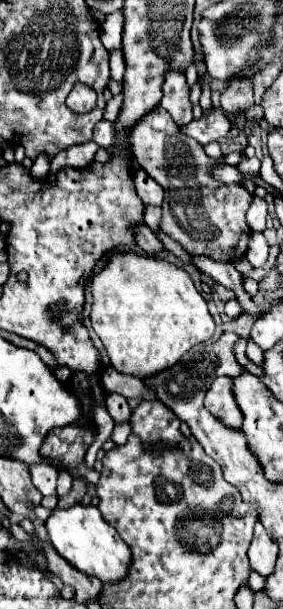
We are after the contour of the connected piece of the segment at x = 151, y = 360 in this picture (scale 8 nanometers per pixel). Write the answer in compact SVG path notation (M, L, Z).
M117 253L109 259L101 273L93 277L93 309L91 309L91 325L99 335L105 351L109 353L111 367L119 373L135 375L135 377L151 377L151 373L161 373L167 367L173 367L191 347L207 341L213 331L215 323L209 313L207 301L195 289L191 277L159 259L135 255L135 253Z

